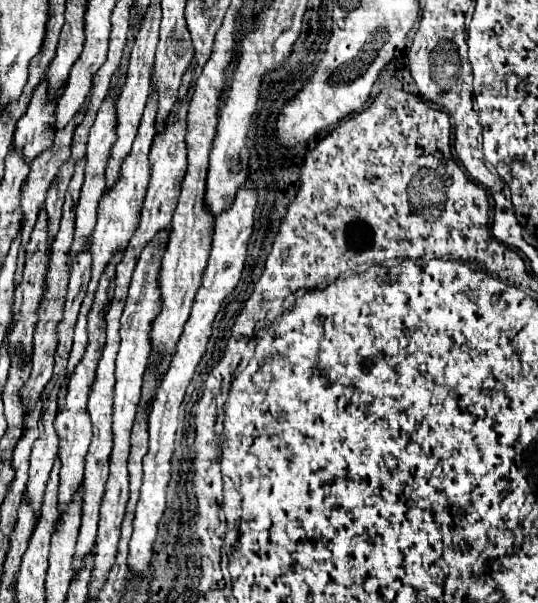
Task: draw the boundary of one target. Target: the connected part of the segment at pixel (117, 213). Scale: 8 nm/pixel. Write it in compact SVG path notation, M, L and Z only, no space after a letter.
M155 94L149 96L143 118L141 118L141 126L137 132L137 138L133 142L131 152L127 154L127 158L123 160L121 172L119 172L119 180L115 182L115 186L111 186L101 202L99 202L99 216L97 216L97 224L95 230L91 234L91 256L93 256L93 274L91 274L91 282L87 288L87 296L81 304L81 312L79 312L79 320L75 326L75 342L73 342L73 350L69 356L69 372L79 364L79 360L85 354L85 346L87 346L87 314L93 306L93 298L95 298L95 290L99 284L99 278L107 266L107 262L111 260L111 256L119 250L123 250L127 246L127 242L131 240L131 234L135 232L135 226L139 224L139 208L143 202L143 194L147 194L147 182L151 176L151 164L149 164L149 148L155 136L155 106L159 104L159 100L155 98Z

